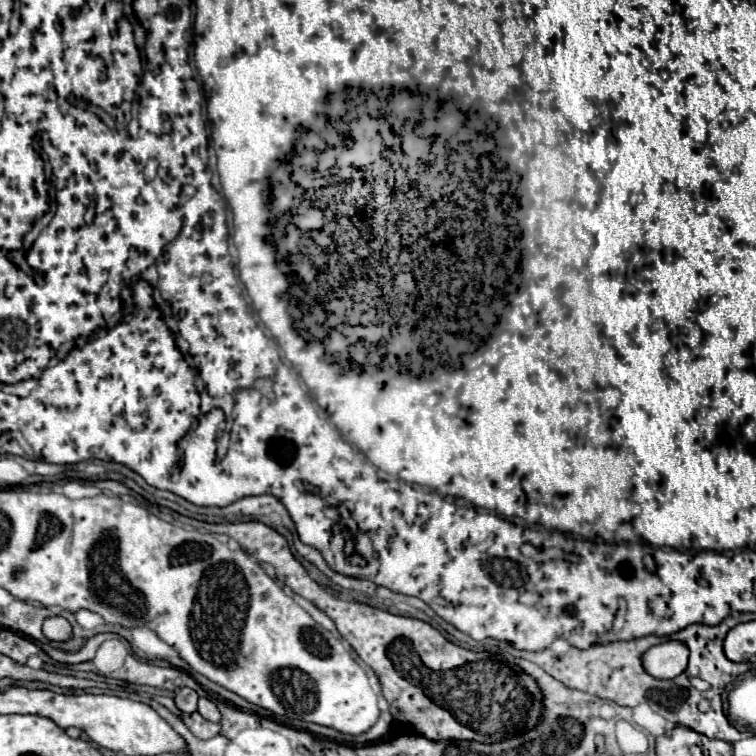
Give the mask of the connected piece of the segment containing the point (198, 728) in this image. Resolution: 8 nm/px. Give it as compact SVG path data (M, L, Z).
M192 713L190 715L190 721L192 721L190 731L198 739L210 739L210 737L214 737L220 731L220 725L218 723L208 723L200 713Z

